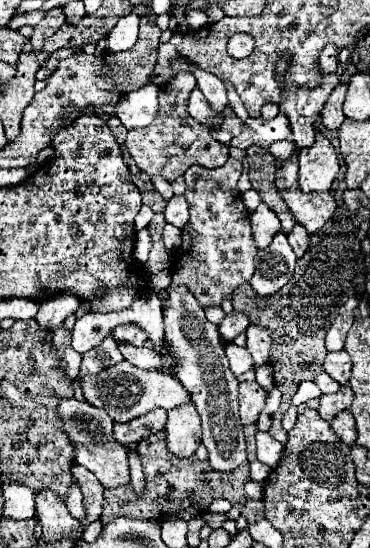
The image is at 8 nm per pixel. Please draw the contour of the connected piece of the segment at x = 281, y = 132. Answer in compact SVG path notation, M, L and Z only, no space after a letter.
M280 112L276 118L272 120L264 120L264 118L248 118L244 122L242 134L232 138L232 146L246 150L252 145L259 147L269 147L272 142L284 140L290 134L290 124L288 118Z

